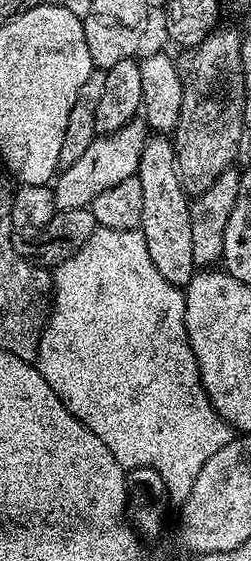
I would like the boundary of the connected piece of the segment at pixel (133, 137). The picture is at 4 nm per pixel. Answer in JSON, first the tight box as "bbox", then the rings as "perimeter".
{"bbox":[52,121,147,211],"perimeter":[[[134,121],[123,125],[110,135],[98,135],[87,145],[87,149],[79,156],[75,165],[64,168],[56,176],[52,184],[55,205],[58,211],[70,211],[71,209],[90,208],[92,202],[107,189],[114,188],[121,181],[136,176],[139,169],[139,157],[143,157],[147,127],[144,122]]]}

